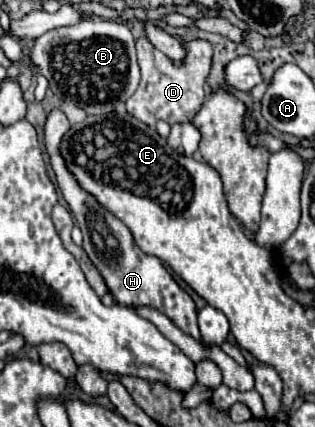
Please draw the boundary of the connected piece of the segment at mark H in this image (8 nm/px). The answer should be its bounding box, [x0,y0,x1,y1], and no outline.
[45,110,201,340]

